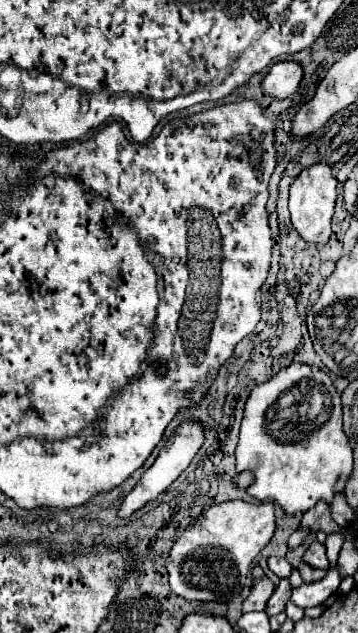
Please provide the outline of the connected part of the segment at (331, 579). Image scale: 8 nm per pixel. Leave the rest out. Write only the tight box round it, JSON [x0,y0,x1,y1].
[291,570,341,606]

